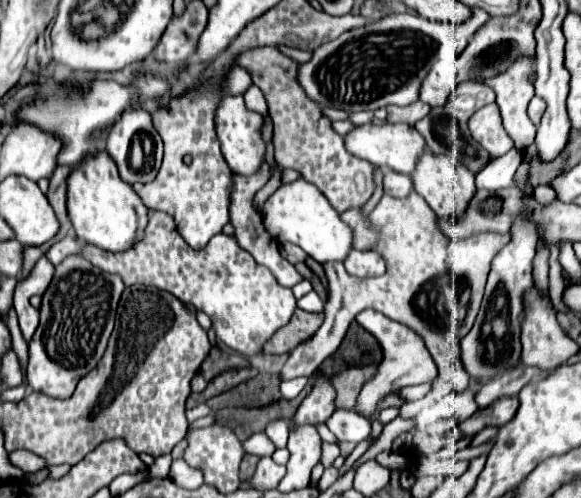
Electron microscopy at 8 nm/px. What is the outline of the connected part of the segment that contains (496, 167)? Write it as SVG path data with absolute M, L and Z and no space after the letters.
M516 148L510 150L508 154L492 160L482 172L476 174L478 190L482 190L482 188L484 190L500 190L500 188L512 186L520 160L522 160L522 152L518 152Z

